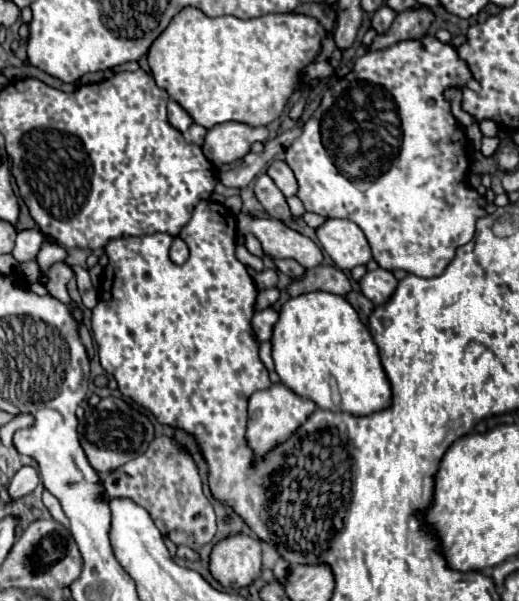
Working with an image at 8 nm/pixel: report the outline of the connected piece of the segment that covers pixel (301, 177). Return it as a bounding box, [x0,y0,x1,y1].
[285,34,487,278]

